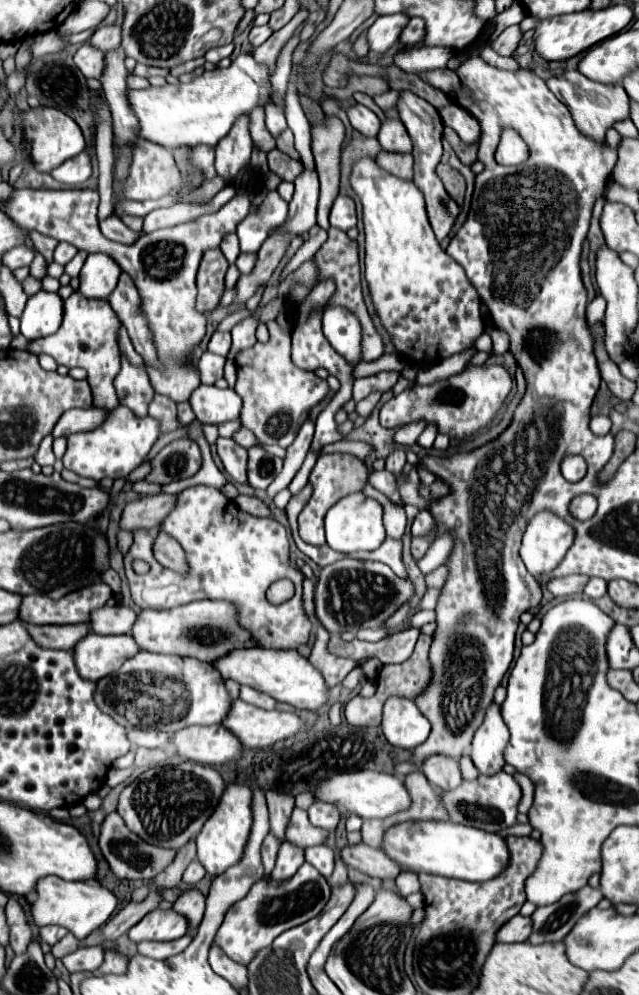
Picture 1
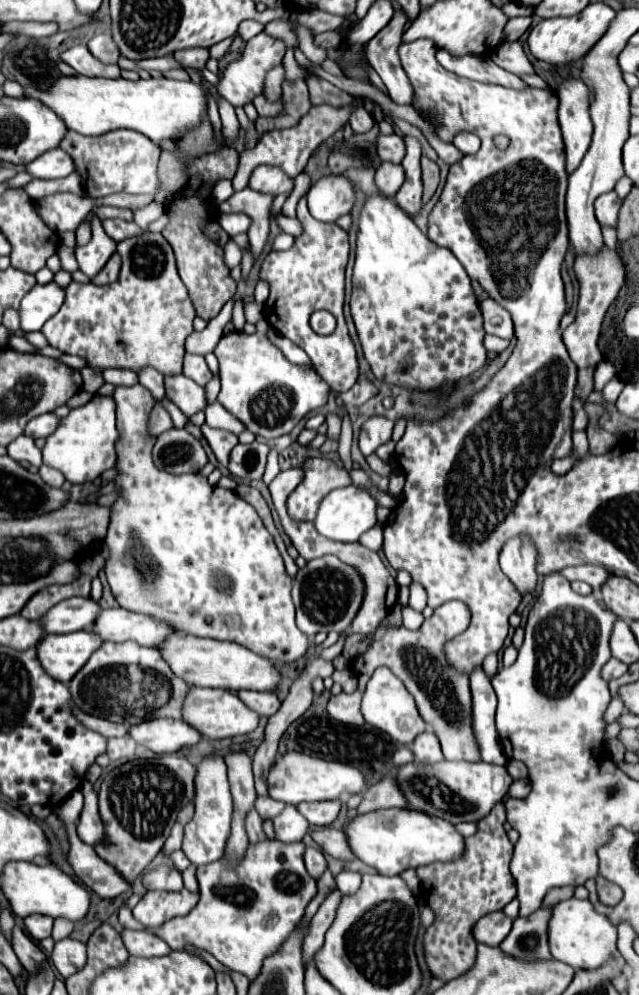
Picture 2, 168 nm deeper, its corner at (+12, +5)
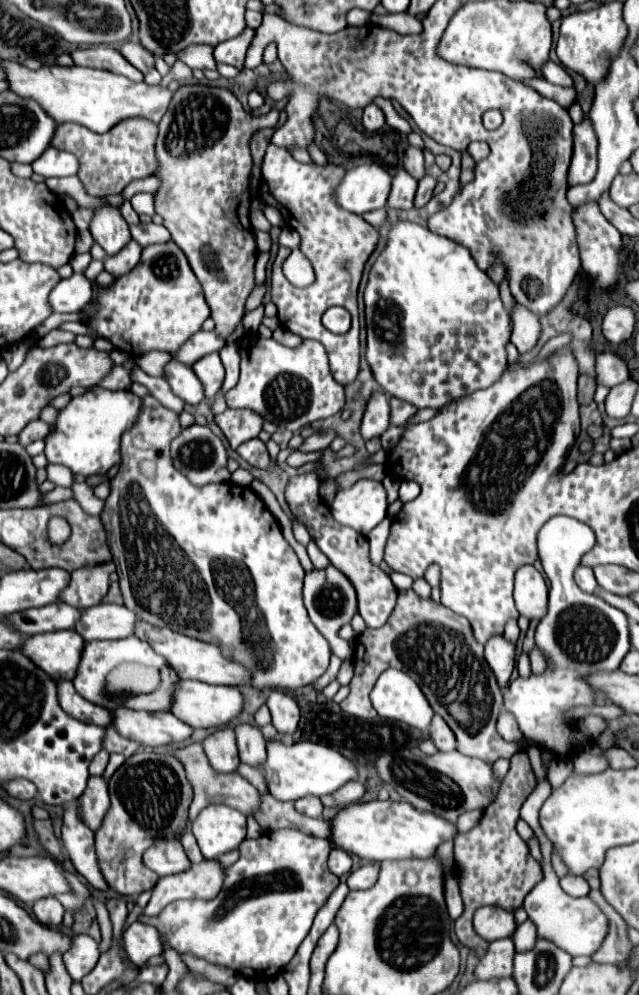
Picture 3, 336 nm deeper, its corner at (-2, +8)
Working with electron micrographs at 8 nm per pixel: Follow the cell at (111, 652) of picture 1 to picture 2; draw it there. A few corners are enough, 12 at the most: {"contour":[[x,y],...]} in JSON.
{"contour":[[90,631],[44,635],[42,669],[62,683],[102,645]]}

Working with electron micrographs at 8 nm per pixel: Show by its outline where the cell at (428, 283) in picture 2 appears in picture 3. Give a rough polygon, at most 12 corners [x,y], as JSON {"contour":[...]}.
{"contour":[[398,220],[364,290],[384,392],[442,408],[508,368],[468,248]]}

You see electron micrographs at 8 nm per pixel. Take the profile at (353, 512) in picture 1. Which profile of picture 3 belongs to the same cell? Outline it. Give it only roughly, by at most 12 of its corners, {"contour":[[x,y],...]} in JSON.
{"contour":[[362,478],[330,510],[366,536],[386,518],[382,482]]}

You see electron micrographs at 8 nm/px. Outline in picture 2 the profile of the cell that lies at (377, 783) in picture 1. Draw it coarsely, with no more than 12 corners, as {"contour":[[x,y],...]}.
{"contour":[[286,751],[268,795],[298,805],[360,793],[364,775],[338,761]]}

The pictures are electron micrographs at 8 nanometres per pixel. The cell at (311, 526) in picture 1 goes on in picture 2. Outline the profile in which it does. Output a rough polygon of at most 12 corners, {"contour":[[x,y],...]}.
{"contour":[[308,459],[288,497],[296,521],[314,521],[322,499],[350,485],[344,467]]}

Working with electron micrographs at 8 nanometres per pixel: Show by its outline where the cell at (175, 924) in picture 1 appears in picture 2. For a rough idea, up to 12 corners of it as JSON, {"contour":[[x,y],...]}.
{"contour":[[146,891],[132,915],[156,931],[186,915],[200,893]]}

